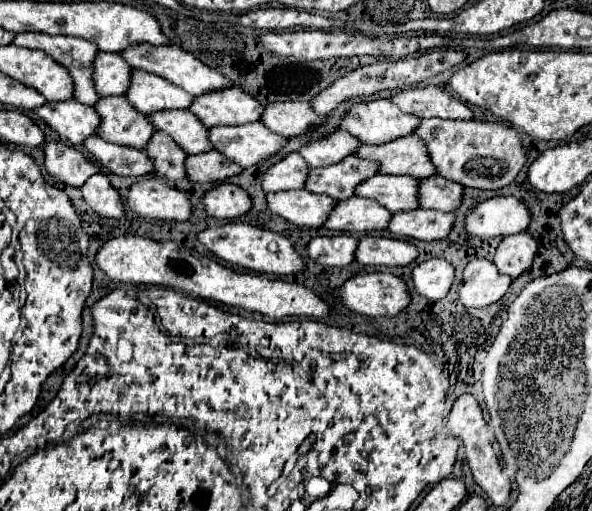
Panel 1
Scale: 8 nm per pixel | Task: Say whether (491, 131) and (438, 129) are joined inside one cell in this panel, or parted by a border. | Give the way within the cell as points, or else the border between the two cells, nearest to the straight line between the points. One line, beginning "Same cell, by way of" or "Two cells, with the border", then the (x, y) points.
Same cell, by way of (450, 133)

